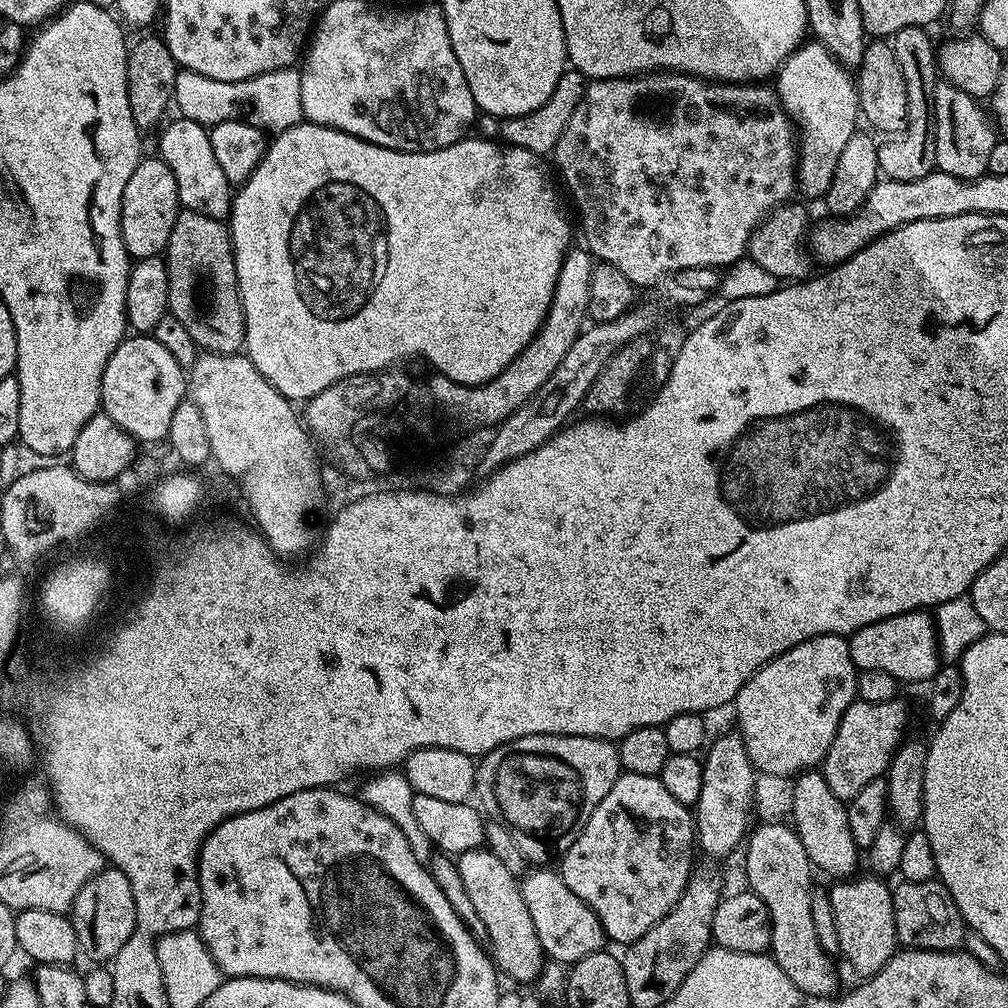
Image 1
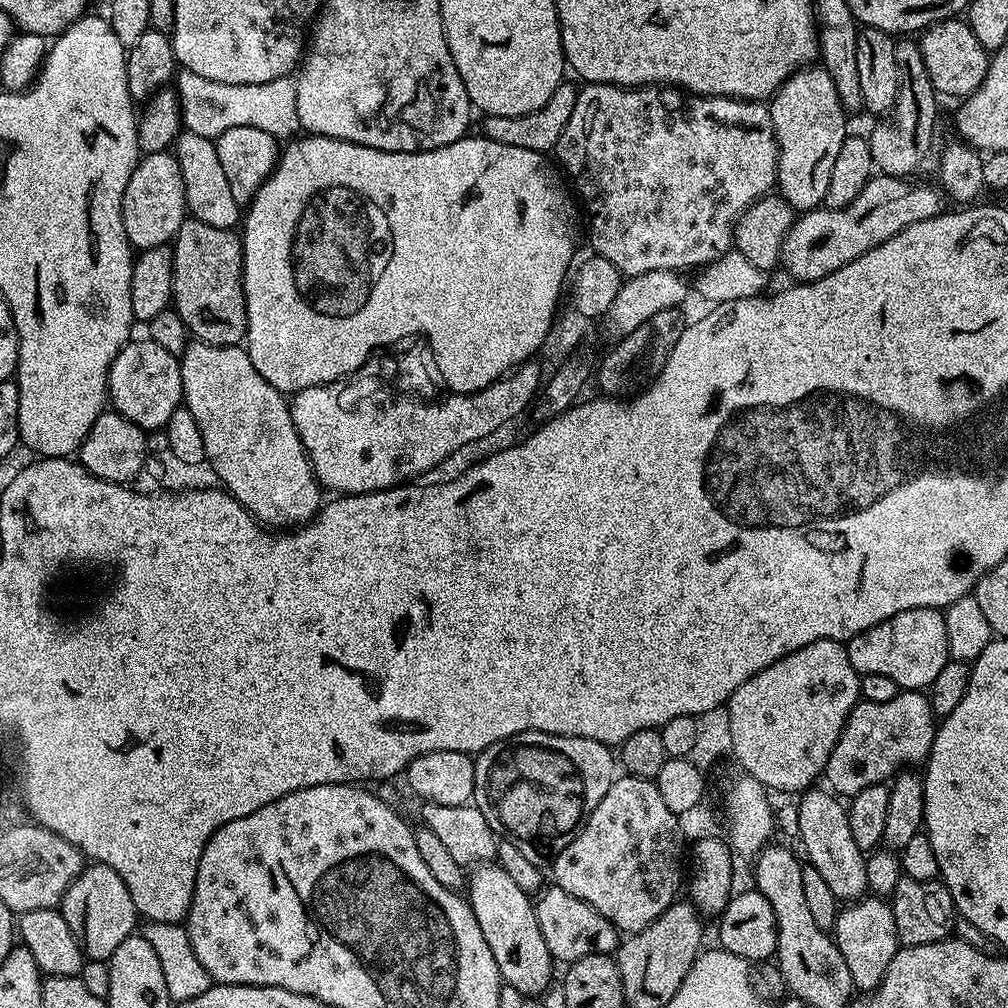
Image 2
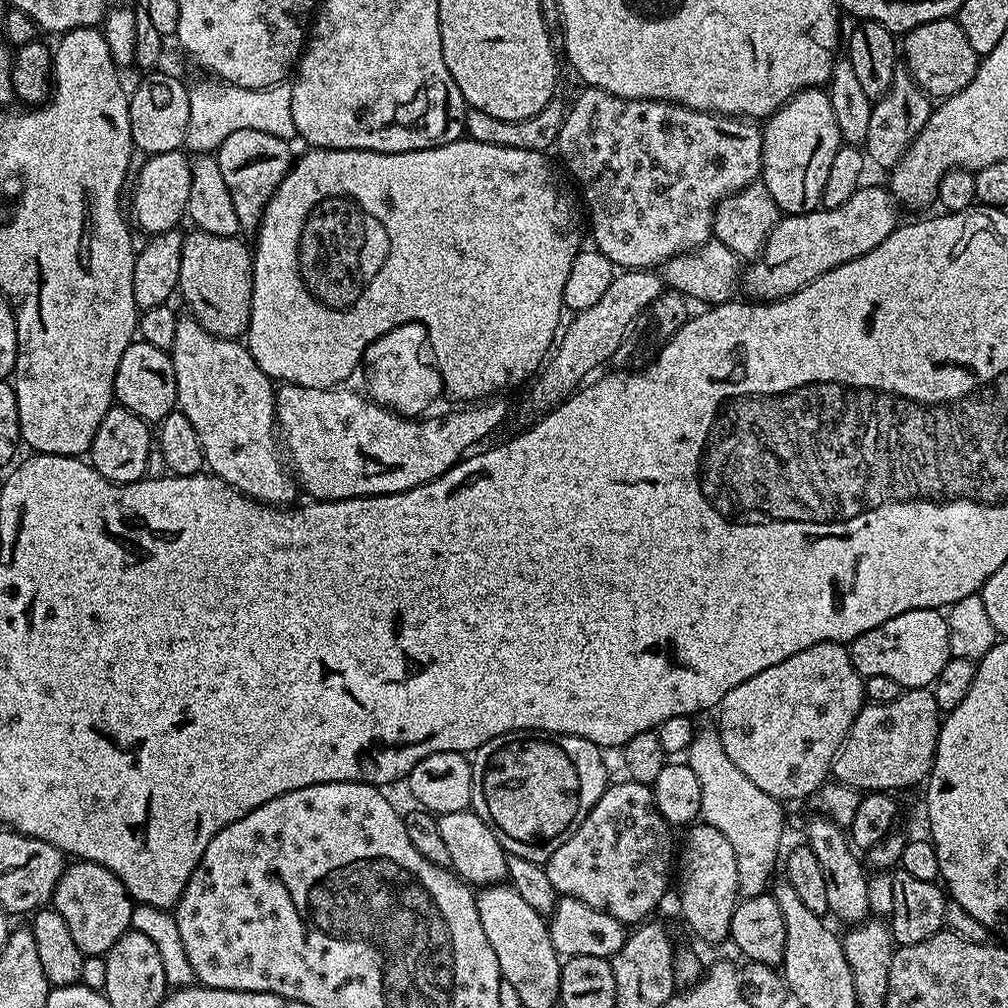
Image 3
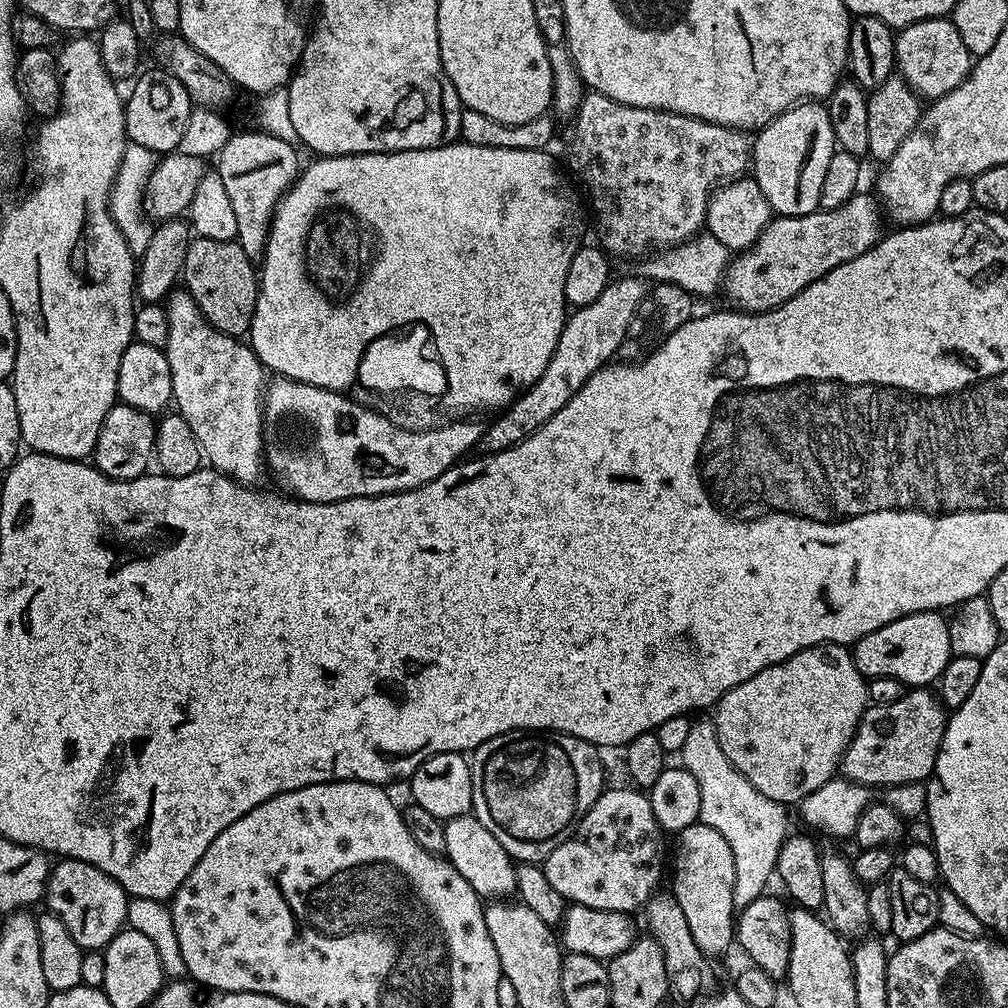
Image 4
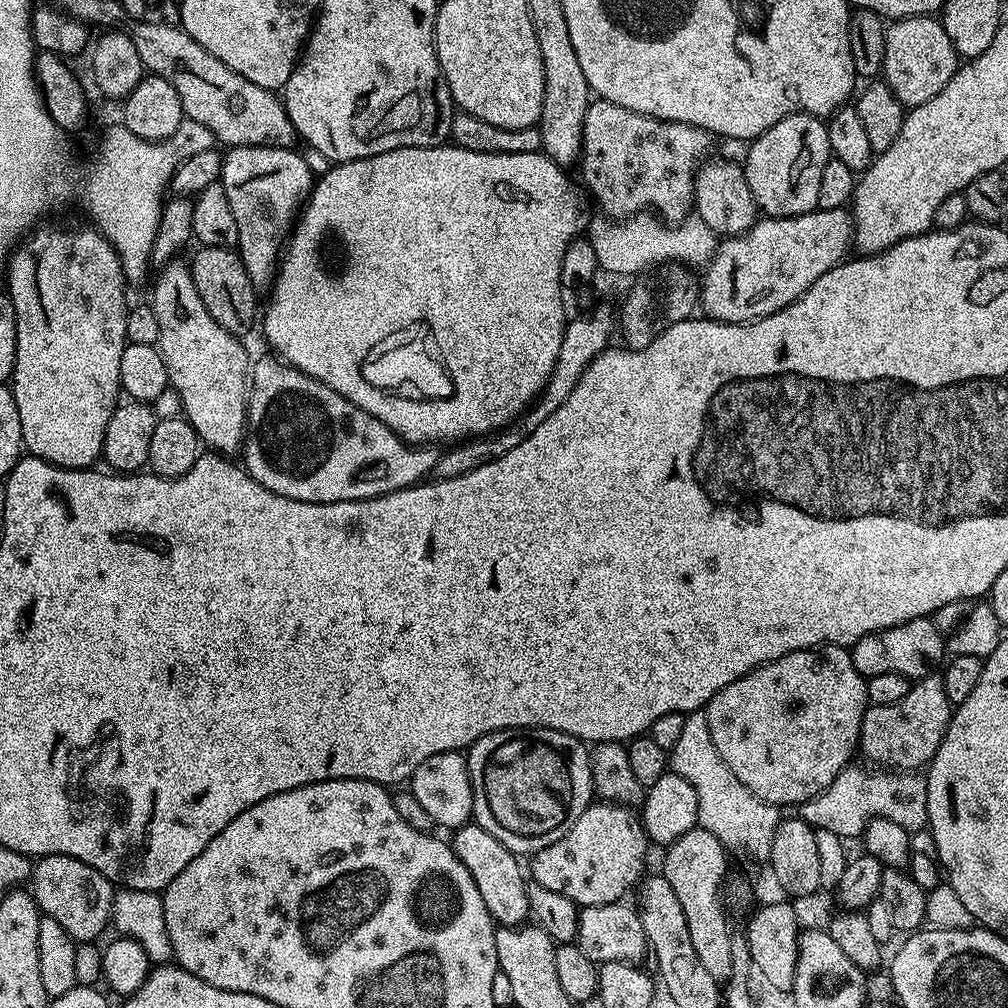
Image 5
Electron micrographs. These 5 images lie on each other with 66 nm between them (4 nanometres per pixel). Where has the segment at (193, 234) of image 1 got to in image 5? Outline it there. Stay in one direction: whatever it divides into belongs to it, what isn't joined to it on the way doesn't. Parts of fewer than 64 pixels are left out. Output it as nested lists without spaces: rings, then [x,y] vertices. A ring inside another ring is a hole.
[[[203,246],[195,249],[197,252],[190,259],[190,271],[194,278],[194,286],[198,290],[198,298],[202,298],[202,306],[206,306],[206,310],[210,310],[210,318],[214,318],[214,322],[218,322],[218,326],[222,326],[227,332],[234,336],[243,337],[244,332],[248,332],[252,328],[252,323],[257,323],[258,308],[256,312],[256,296],[258,290],[250,282],[250,274],[246,274],[246,266],[242,266],[242,258],[236,248],[219,248],[218,246]]]

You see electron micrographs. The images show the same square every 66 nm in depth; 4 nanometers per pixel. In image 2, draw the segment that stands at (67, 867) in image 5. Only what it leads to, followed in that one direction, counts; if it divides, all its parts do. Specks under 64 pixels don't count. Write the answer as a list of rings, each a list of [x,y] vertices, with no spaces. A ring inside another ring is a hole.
[[[89,863],[80,871],[61,898],[58,910],[66,918],[66,926],[74,930],[80,949],[88,960],[111,961],[114,950],[129,943],[132,931],[136,928],[138,913],[126,890],[126,882],[114,874],[114,870],[105,864]]]

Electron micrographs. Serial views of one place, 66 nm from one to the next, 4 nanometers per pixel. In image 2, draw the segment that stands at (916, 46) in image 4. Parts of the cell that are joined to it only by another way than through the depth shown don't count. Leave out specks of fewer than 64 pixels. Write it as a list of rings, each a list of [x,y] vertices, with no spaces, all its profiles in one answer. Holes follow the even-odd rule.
[[[963,19],[940,20],[931,28],[924,29],[918,40],[918,47],[926,66],[926,74],[941,97],[967,98],[986,78],[990,53],[982,46],[982,42],[978,42],[978,38],[974,38],[974,30],[970,30]]]

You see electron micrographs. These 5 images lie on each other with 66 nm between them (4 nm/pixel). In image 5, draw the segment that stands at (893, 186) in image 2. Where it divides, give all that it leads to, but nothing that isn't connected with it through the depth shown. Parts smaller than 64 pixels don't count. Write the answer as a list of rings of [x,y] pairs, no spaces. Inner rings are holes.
[[[820,208],[801,216],[757,219],[741,236],[719,241],[700,284],[703,315],[728,324],[749,324],[751,320],[766,318],[790,306],[790,302],[814,286],[826,270],[849,255],[853,244],[854,225],[844,208]]]

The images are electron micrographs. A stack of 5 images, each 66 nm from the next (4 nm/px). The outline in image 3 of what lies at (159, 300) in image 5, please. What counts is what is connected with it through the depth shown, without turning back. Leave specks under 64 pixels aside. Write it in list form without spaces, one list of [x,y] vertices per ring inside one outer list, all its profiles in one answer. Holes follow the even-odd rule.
[[[184,314],[176,321],[174,346],[170,355],[176,379],[178,411],[190,418],[190,426],[194,426],[194,434],[198,434],[207,471],[222,478],[239,492],[245,492],[253,500],[273,506],[291,505],[295,501],[292,499],[295,498],[296,492],[298,493],[298,484],[282,456],[280,461],[280,456],[276,453],[278,436],[274,431],[277,427],[274,384],[258,366],[258,362],[254,362],[247,347],[236,338],[212,336],[199,324],[195,316]]]

